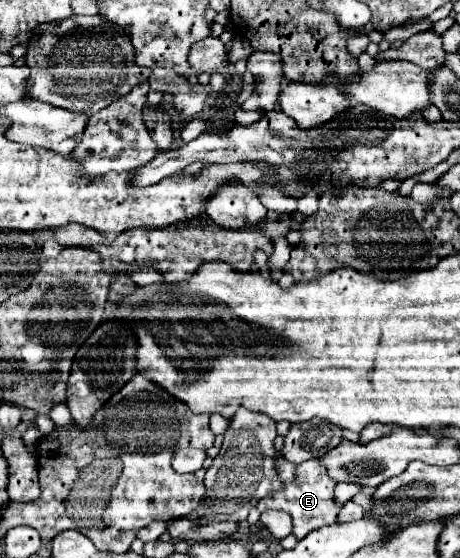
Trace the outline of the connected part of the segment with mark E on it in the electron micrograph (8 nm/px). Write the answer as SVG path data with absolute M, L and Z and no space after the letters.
M279 459L279 477L281 481L285 483L285 489L279 491L279 493L269 493L265 499L259 501L257 509L259 511L265 511L265 509L279 509L279 511L285 511L291 515L293 519L293 535L297 539L303 539L307 533L323 527L323 525L329 525L329 523L335 523L337 521L337 515L341 511L341 507L335 503L335 495L333 495L333 489L337 485L337 481L333 481L329 475L327 475L327 469L321 465L319 459L309 459L309 461L303 461L303 463L289 463L287 459Z

